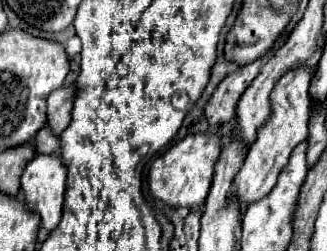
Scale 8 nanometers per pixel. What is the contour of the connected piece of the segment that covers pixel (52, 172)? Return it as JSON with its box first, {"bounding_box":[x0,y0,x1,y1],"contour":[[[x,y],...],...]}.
{"bounding_box":[21,156,67,230],"contour":[[[35,156],[21,174],[27,206],[41,216],[41,226],[53,230],[61,220],[67,166],[61,156]]]}

